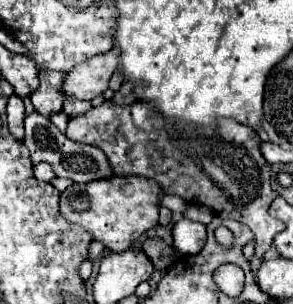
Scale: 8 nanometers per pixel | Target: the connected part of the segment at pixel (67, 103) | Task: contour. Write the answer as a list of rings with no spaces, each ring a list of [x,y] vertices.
[[[70,95],[64,99],[64,113],[68,117],[74,117],[74,115],[82,115],[86,111],[92,109],[92,103],[90,101],[82,101],[82,99],[72,99]]]

